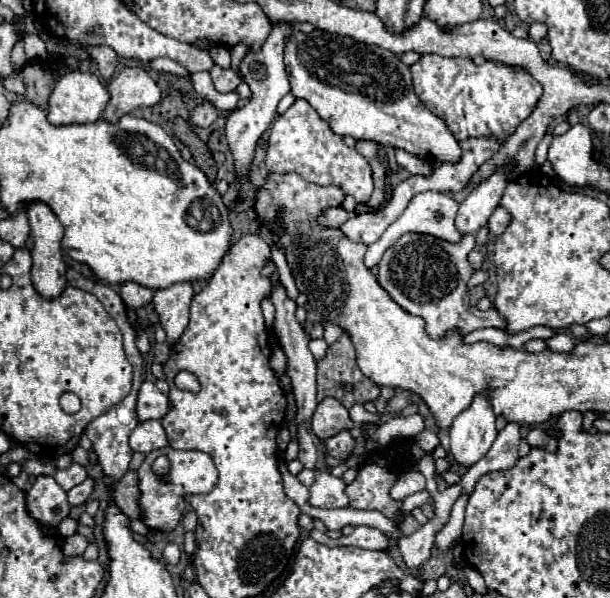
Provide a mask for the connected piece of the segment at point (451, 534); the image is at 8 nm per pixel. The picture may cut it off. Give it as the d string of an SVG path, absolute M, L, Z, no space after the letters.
M460 495L460 497L456 499L448 523L436 533L436 547L438 547L440 551L452 549L452 547L460 541L462 525L464 525L464 509L466 509L466 501L468 501L468 495Z

